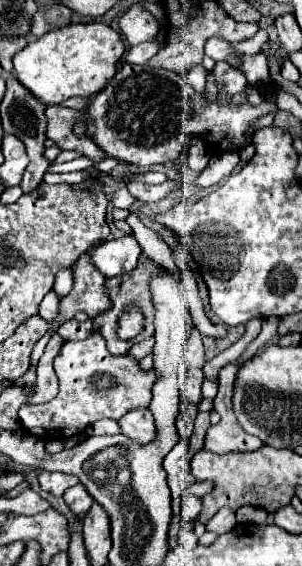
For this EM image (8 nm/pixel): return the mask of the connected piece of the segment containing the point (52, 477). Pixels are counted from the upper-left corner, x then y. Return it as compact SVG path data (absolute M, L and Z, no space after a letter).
M50 472L50 474L42 474L40 478L40 486L42 490L54 494L54 496L62 496L64 490L68 490L70 486L76 486L80 480L76 476L70 474L62 474L62 472Z

